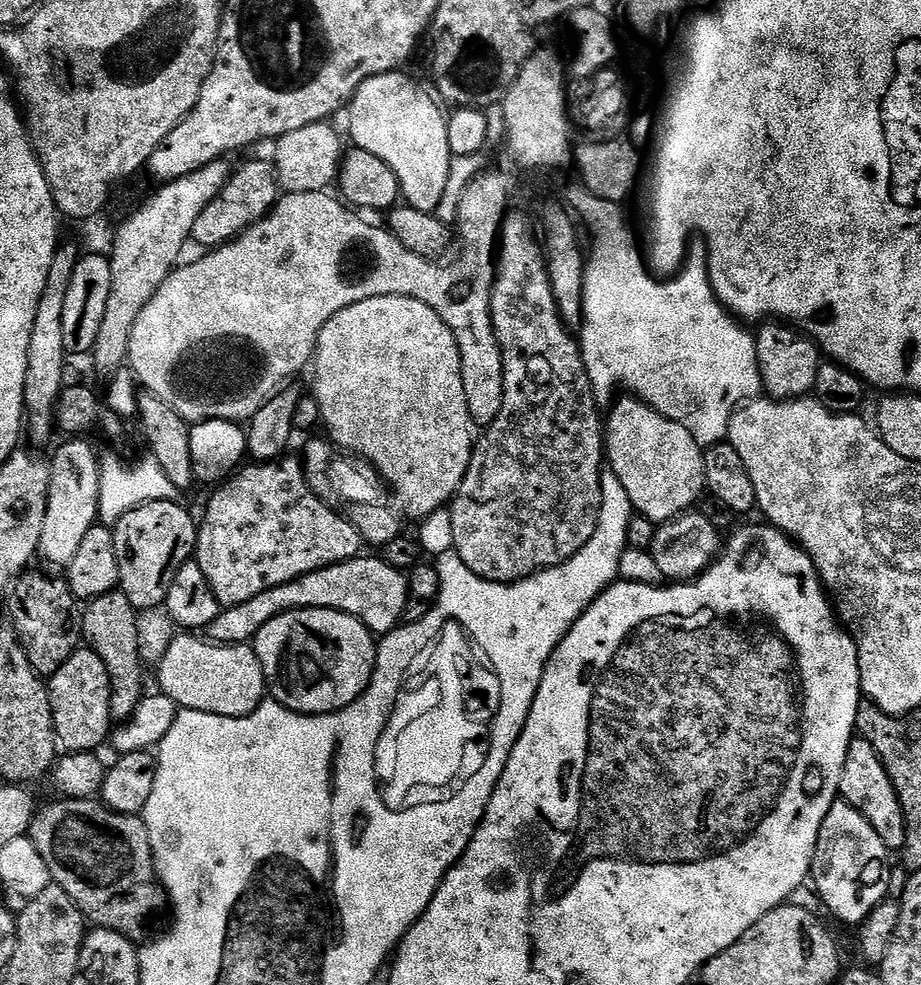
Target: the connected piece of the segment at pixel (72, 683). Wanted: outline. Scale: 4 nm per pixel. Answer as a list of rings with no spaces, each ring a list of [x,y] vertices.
[[[81,647],[47,681],[52,717],[56,727],[56,739],[65,744],[68,752],[96,752],[109,739],[114,728],[110,714],[110,674],[106,674],[106,662],[98,658],[92,649]]]

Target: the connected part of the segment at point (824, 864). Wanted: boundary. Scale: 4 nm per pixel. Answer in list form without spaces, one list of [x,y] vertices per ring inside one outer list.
[[[837,802],[830,806],[830,814],[822,822],[816,853],[812,859],[811,883],[816,883],[820,900],[844,924],[859,926],[889,895],[888,883],[892,868],[888,865],[888,849],[874,834],[874,826],[854,810],[854,806]]]

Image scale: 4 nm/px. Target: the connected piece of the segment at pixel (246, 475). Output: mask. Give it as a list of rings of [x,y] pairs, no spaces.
[[[288,459],[252,462],[249,463],[249,468],[246,468],[246,466],[241,467],[235,475],[225,479],[216,488],[218,489],[217,492],[208,500],[208,509],[204,512],[204,521],[201,519],[198,524],[194,559],[198,566],[202,566],[202,574],[206,574],[206,582],[210,582],[210,590],[214,590],[214,598],[218,598],[218,602],[224,608],[233,608],[242,602],[250,602],[250,598],[258,598],[258,594],[262,594],[262,590],[274,590],[274,586],[282,586],[286,582],[296,580],[314,570],[322,570],[322,566],[346,562],[354,559],[355,556],[361,555],[362,541],[359,530],[354,527],[351,520],[347,520],[345,516],[340,515],[333,505],[322,502],[312,493],[312,487],[308,484],[308,479],[304,477],[303,463],[299,459]]]

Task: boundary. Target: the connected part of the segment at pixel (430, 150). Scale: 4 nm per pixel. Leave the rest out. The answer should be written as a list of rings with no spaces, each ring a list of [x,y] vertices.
[[[397,70],[376,75],[359,87],[348,106],[351,143],[357,148],[377,155],[394,170],[400,183],[400,195],[407,207],[423,212],[436,212],[442,202],[442,194],[446,194],[446,182],[453,158],[449,148],[447,115],[440,110],[441,105],[430,92],[428,94],[418,83],[404,74],[406,73]]]

